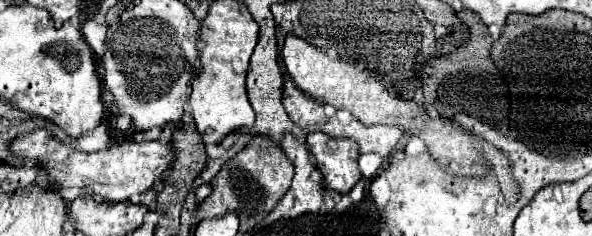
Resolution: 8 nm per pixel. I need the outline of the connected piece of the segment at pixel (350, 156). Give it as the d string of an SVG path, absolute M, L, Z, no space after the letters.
M311 132L307 144L329 190L345 194L361 180L361 170L357 166L359 146L355 140Z

